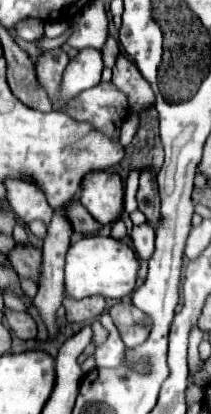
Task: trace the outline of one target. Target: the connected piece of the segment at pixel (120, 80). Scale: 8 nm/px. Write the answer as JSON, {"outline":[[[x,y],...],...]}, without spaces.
{"outline":[[[119,54],[117,58],[117,64],[113,68],[113,84],[127,96],[131,110],[141,112],[155,106],[155,94],[149,82],[125,54]]]}

